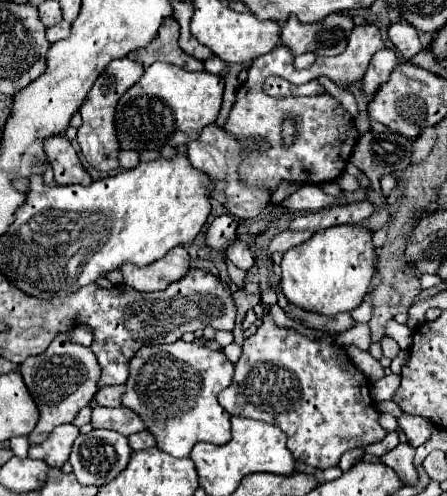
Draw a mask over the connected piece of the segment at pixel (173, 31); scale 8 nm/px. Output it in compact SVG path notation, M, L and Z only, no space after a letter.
M167 19L167 23L163 23L153 43L145 49L131 51L129 57L133 61L139 61L143 67L149 67L155 61L167 61L187 71L203 71L203 61L183 53L177 45L177 39L179 39L179 23L175 19Z

